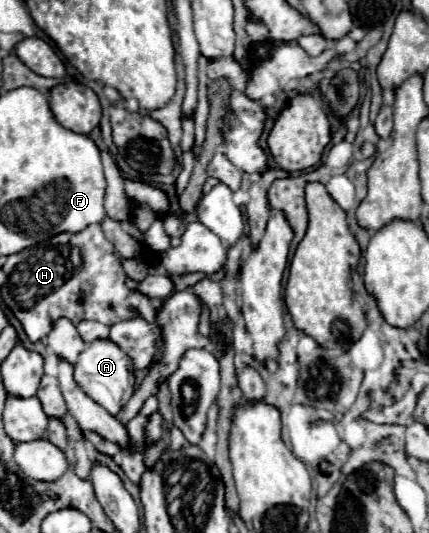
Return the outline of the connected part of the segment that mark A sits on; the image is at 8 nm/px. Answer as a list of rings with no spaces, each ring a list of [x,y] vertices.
[[[97,339],[87,343],[87,349],[81,353],[75,365],[75,381],[89,397],[103,405],[111,415],[117,415],[135,393],[135,375],[129,355],[119,345],[113,345],[113,341],[109,339]]]

